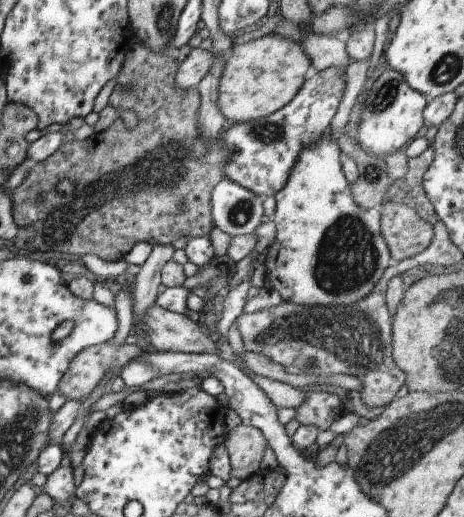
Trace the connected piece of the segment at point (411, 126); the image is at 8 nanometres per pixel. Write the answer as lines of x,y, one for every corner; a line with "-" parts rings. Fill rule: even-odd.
389,68
372,83
366,98
360,98
357,141
366,152
385,159
385,156
404,149
407,144
423,131
423,109
429,99
423,93
414,91
401,73

